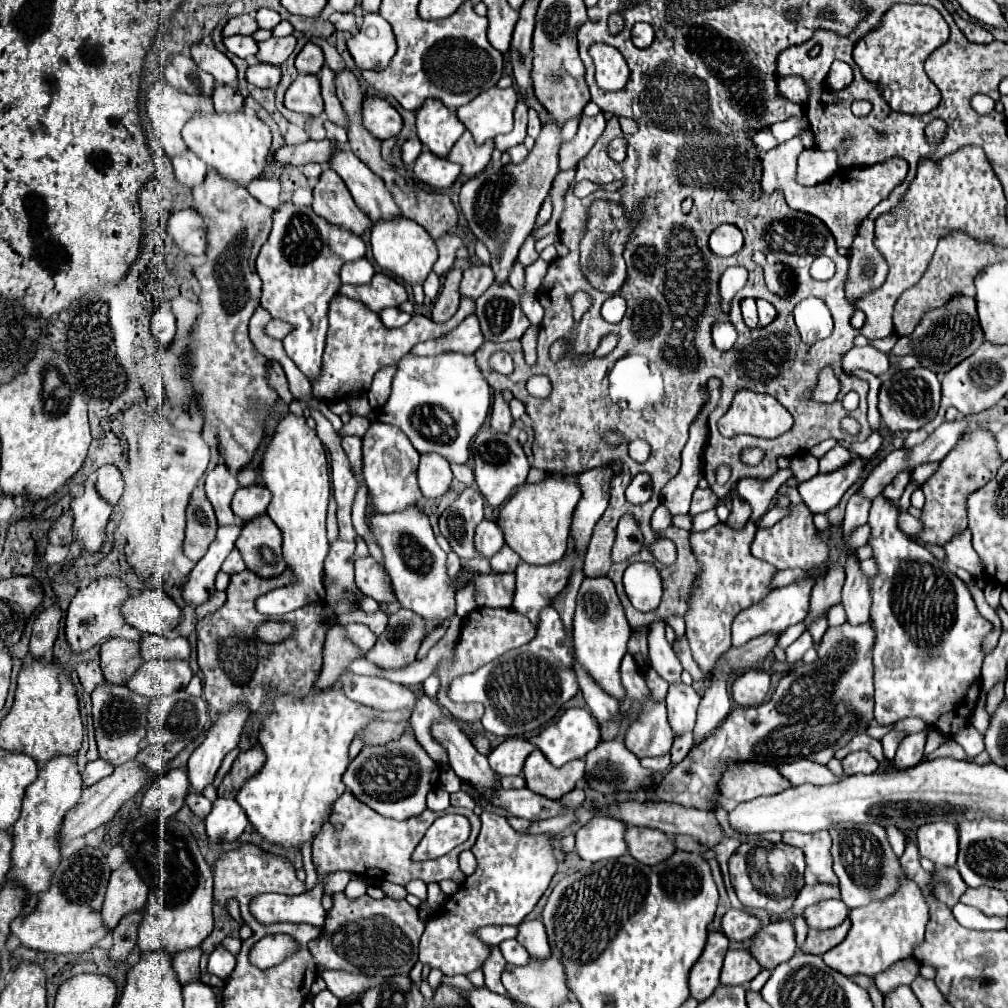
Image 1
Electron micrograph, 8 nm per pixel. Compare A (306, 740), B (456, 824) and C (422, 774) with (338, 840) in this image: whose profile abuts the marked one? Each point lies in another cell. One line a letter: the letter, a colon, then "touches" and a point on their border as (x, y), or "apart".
A: touches (336, 800)
B: touches (421, 839)
C: touches (381, 813)

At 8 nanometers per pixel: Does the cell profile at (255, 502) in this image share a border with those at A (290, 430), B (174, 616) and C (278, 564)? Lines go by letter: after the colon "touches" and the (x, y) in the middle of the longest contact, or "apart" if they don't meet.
A: touches (270, 498)
B: apart
C: touches (255, 517)

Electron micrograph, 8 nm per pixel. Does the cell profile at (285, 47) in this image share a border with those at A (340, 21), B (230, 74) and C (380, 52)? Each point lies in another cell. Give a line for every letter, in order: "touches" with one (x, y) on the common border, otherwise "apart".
A: apart
B: apart
C: apart

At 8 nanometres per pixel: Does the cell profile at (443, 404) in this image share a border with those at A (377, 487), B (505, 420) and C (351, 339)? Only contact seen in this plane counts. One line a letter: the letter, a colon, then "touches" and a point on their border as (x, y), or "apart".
A: touches (402, 431)
B: touches (491, 403)
C: touches (402, 357)

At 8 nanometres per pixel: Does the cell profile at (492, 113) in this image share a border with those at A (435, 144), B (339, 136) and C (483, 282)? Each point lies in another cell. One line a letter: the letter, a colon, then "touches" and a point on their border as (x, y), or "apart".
A: touches (459, 121)
B: apart
C: apart

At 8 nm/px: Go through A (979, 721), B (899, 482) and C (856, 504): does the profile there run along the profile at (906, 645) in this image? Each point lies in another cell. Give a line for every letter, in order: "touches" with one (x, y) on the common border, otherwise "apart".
A: touches (974, 704)
B: touches (889, 498)
C: touches (868, 512)

